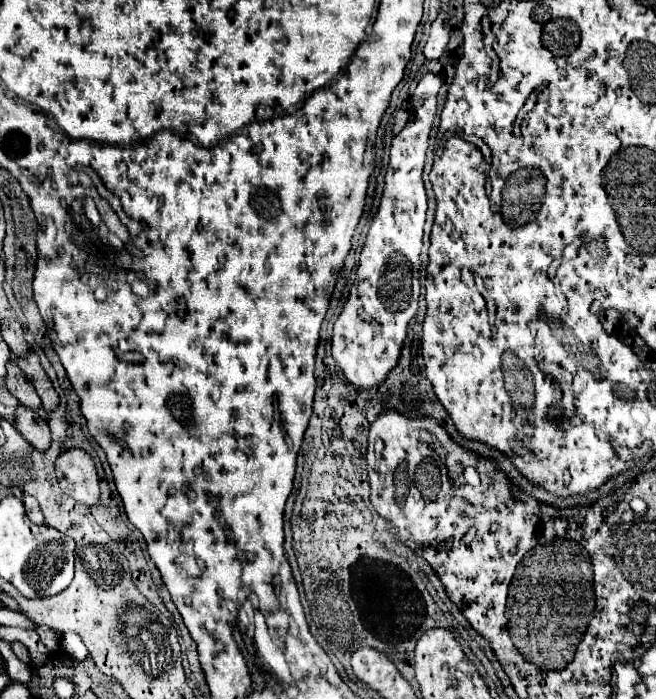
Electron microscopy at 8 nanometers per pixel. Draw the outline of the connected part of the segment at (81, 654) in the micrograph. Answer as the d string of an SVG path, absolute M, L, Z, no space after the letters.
M64 633L61 638L63 651L73 660L81 662L84 657L88 657L88 649L84 647L82 639L75 633Z

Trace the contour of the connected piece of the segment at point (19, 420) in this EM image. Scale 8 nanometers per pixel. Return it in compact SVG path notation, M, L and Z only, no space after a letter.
M20 405L16 413L16 427L22 433L22 437L38 451L46 451L50 447L52 437L50 437L50 427L48 427L48 421L44 419L44 413L30 411Z

